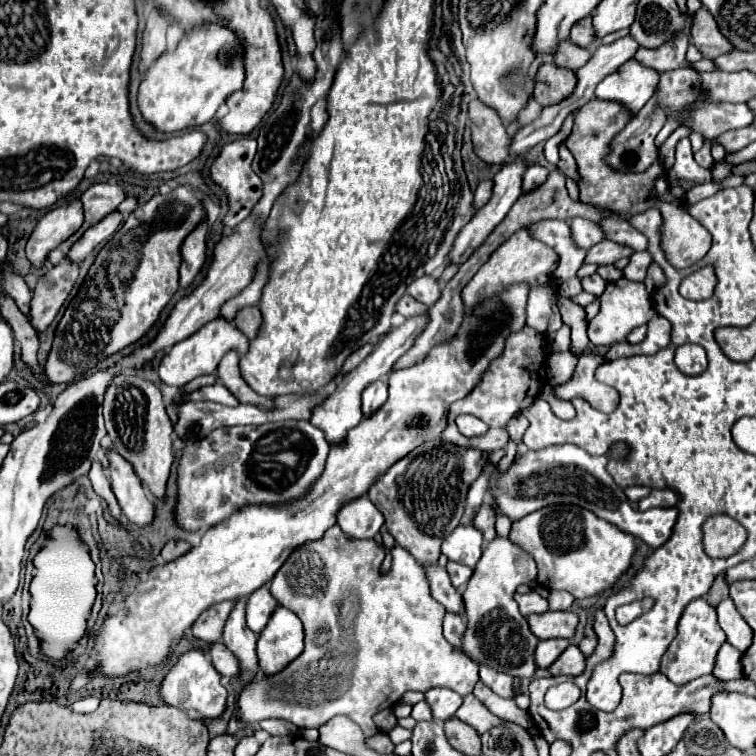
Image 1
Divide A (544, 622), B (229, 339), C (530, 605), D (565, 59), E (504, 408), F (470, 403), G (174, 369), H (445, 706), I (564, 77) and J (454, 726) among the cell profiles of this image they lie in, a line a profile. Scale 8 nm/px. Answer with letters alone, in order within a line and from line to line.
A
B G
C
D
E F
H
I
J

